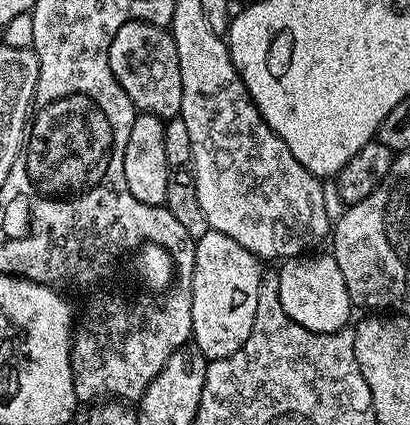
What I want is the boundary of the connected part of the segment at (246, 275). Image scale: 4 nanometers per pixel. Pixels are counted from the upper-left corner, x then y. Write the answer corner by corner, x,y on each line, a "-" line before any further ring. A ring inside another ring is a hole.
197,238
195,244
196,255
190,275
192,342
205,354
205,359
228,358
246,344
246,336
250,336
250,328
254,328
262,262
230,238

